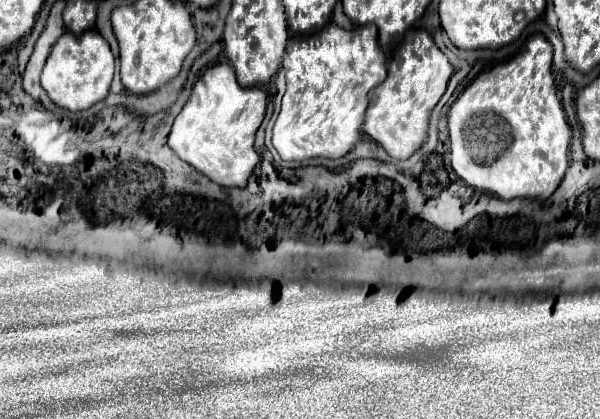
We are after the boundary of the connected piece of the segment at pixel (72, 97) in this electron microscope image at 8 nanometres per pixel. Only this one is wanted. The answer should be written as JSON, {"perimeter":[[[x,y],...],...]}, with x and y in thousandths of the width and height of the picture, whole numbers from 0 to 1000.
{"perimeter":[[[110,74],[87,112],[87,126],[73,155],[70,208],[97,255],[107,255],[123,270],[140,265],[180,227],[190,184],[190,160],[193,150],[183,107],[163,74],[147,74],[137,84]]]}

